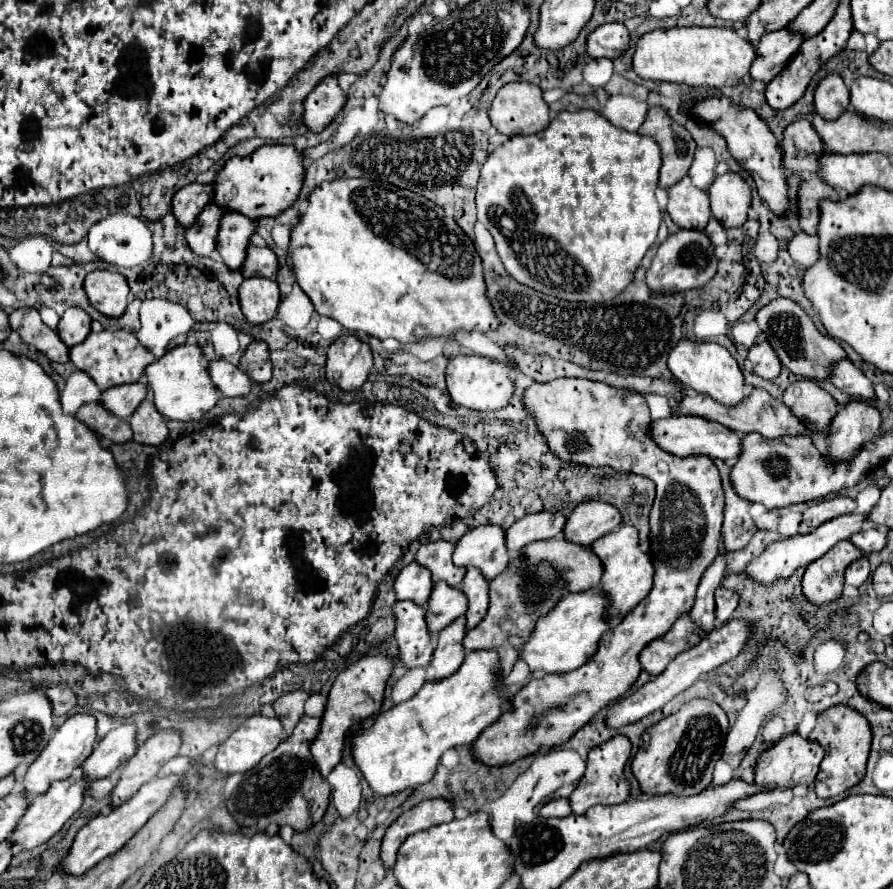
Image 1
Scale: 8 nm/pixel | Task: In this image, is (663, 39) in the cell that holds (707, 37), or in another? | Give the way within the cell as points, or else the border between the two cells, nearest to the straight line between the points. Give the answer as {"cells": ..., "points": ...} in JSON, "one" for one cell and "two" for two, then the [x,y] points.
{"cells":"one","points":[[685,40]]}

